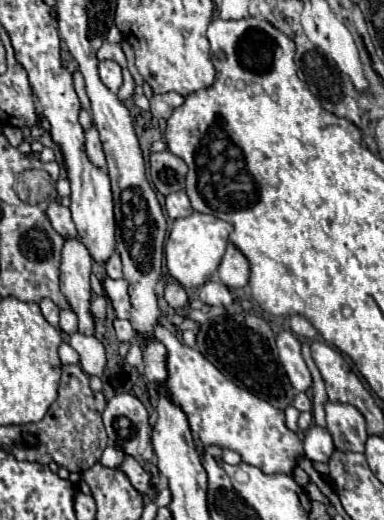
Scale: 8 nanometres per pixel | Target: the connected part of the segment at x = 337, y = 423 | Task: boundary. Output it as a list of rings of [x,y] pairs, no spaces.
[[[326,402],[326,424],[334,438],[334,446],[350,452],[364,452],[364,444],[368,438],[366,420],[360,410],[352,404],[342,402]]]

